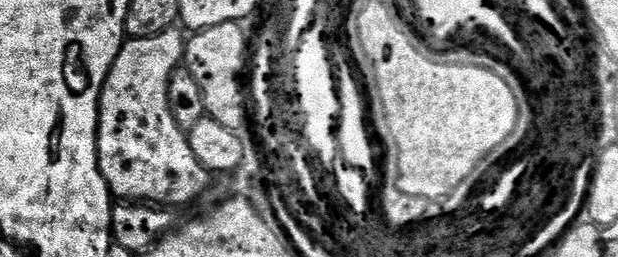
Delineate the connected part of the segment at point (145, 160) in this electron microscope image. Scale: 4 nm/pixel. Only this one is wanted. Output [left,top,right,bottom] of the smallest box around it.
[98,26,211,209]

